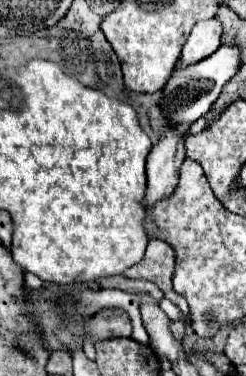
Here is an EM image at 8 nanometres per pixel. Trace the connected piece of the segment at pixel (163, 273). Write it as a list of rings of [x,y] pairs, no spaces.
[[[152,238],[148,242],[144,258],[136,266],[128,268],[122,276],[132,278],[132,280],[150,280],[150,282],[154,282],[164,292],[164,296],[180,308],[182,316],[178,320],[170,322],[170,330],[182,342],[184,336],[186,336],[188,302],[172,290],[172,274],[174,274],[174,250],[172,250],[172,246],[158,240],[158,238]]]

